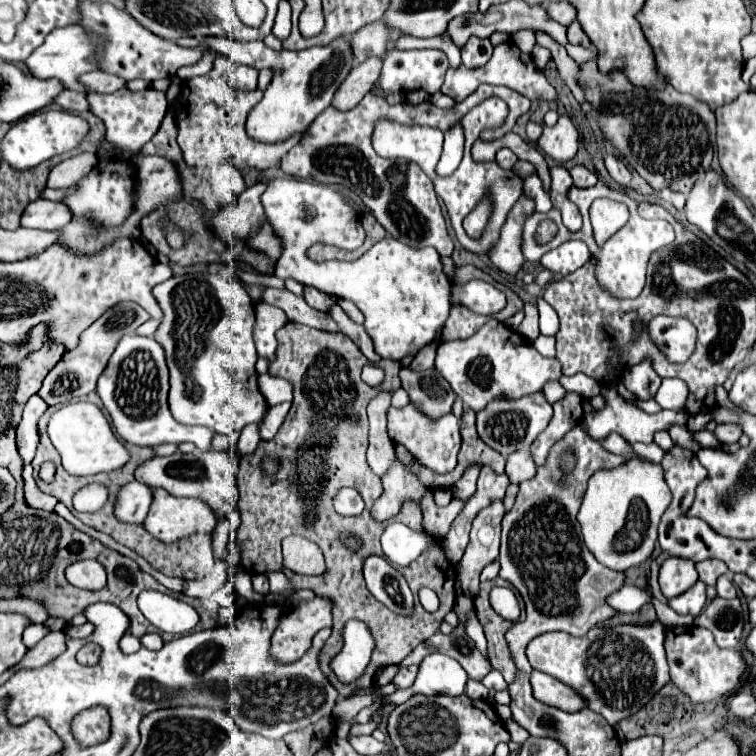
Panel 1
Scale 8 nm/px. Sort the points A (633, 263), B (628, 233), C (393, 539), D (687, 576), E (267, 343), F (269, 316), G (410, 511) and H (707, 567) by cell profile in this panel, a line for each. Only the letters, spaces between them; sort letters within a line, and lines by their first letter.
A B
C
D
E F
G
H

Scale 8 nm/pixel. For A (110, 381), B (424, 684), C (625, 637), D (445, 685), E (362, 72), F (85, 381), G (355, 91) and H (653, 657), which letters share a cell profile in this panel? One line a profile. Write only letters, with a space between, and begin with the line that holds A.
A
B D
C H
E G
F

